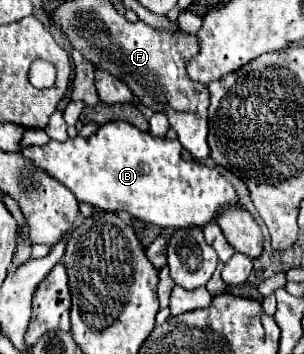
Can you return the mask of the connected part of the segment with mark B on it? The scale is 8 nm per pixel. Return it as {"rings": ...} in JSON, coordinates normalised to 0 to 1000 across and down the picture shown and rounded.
{"rings":[[[349,345],[296,390],[250,384],[217,401],[164,395],[151,412],[92,412],[72,435],[92,458],[112,458],[112,469],[132,469],[132,480],[151,480],[151,492],[211,520],[257,571],[283,571],[355,599],[408,593],[454,621],[533,638],[546,650],[625,633],[671,638],[704,621],[730,588],[783,571],[770,525],[711,475],[599,446],[599,412],[586,395],[566,401],[546,390],[513,390],[493,373],[461,373],[421,345]]]}

